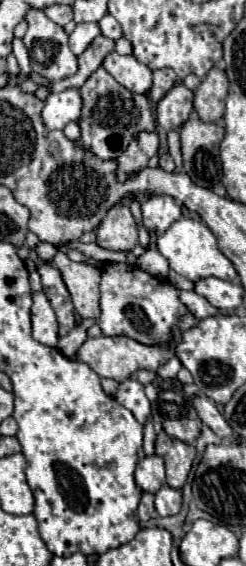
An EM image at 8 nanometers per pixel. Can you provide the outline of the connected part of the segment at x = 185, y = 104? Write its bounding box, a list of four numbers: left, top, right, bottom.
[157,82,193,132]

